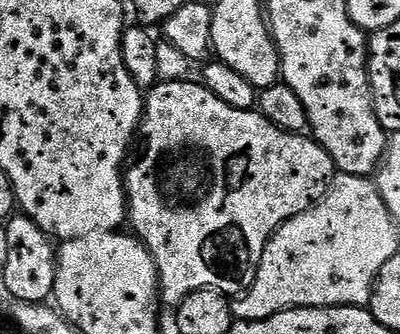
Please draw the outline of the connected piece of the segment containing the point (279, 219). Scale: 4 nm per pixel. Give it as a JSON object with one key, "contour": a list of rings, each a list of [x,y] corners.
{"contour":[[[187,80],[160,81],[150,87],[145,98],[141,134],[142,137],[143,134],[147,137],[147,158],[155,165],[155,194],[151,194],[151,182],[147,178],[128,177],[125,182],[129,199],[129,226],[132,226],[130,229],[146,246],[151,254],[151,259],[155,261],[155,268],[159,271],[159,288],[162,301],[166,305],[168,302],[171,308],[177,307],[192,290],[207,287],[221,288],[228,296],[242,295],[253,284],[253,280],[259,271],[261,256],[265,252],[269,240],[279,231],[279,227],[285,225],[289,219],[304,214],[306,210],[316,206],[327,195],[327,191],[331,189],[331,184],[335,181],[337,173],[336,164],[329,156],[329,152],[325,152],[325,148],[319,145],[314,137],[308,136],[306,133],[291,134],[287,130],[277,128],[264,114],[259,113],[258,109],[238,110],[230,106],[225,100],[218,98],[214,92],[207,89],[206,85],[199,83],[198,86],[195,82],[185,81]]]}

